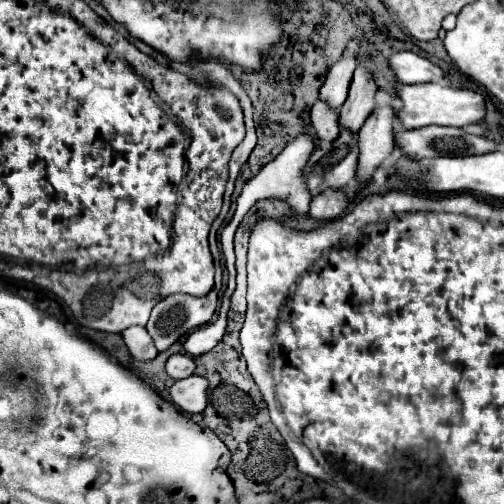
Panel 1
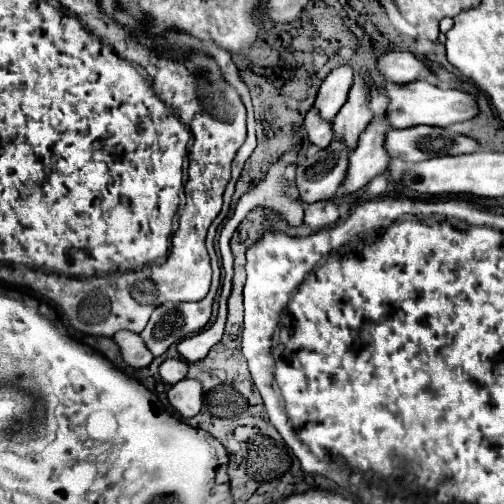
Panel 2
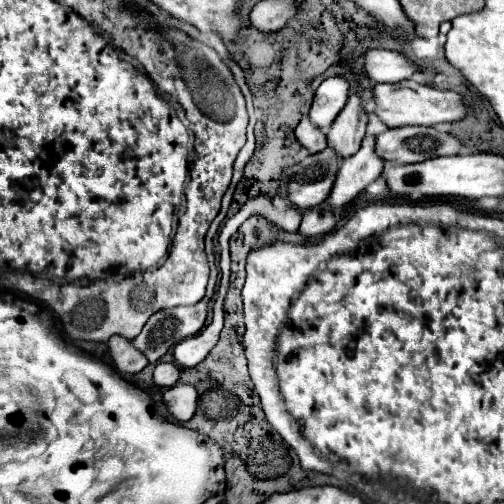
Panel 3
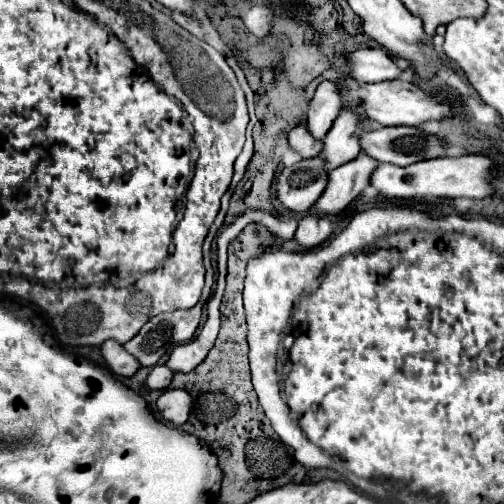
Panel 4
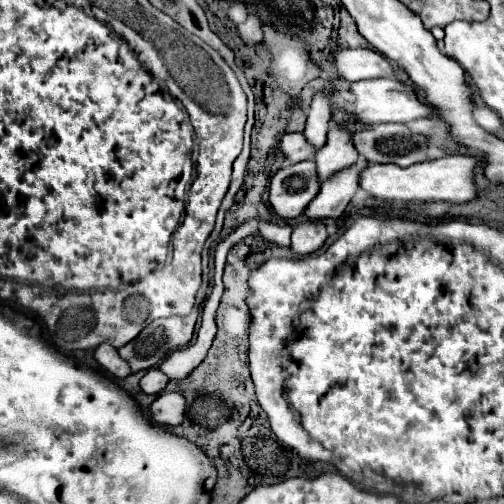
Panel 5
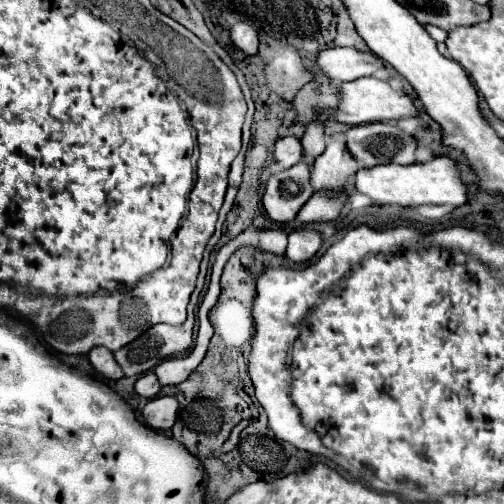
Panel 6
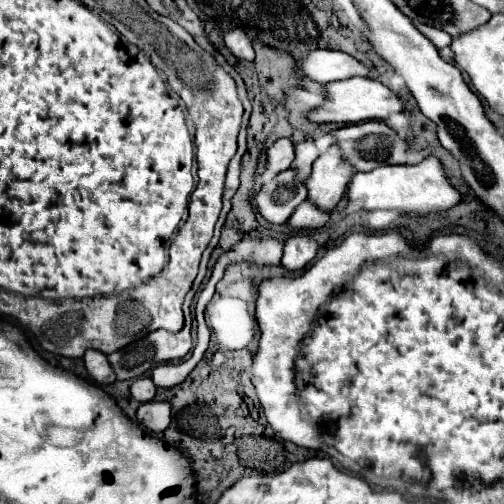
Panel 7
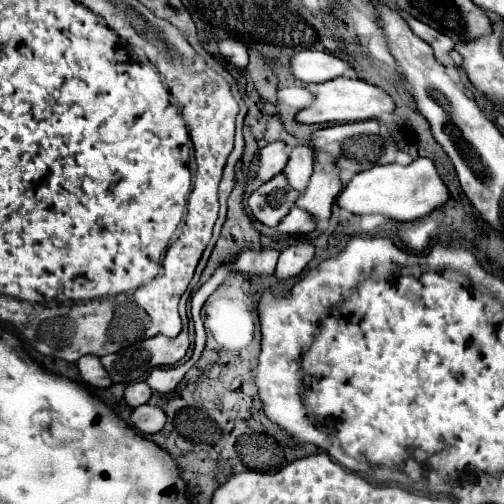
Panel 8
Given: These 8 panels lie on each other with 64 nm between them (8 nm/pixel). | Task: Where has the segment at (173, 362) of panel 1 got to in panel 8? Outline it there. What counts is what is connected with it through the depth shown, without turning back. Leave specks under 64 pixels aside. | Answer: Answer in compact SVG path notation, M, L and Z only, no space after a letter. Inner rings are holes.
M136 382L136 384L130 384L126 390L124 390L124 400L128 406L136 408L140 404L146 404L152 396L152 388L146 384L146 382Z

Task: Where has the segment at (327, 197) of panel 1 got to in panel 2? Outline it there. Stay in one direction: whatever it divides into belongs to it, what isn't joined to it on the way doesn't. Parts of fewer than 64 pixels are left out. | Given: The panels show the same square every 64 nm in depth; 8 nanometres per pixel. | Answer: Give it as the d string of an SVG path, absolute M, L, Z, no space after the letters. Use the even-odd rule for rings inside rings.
M320 200L320 202L314 202L310 206L306 206L306 216L304 216L304 222L310 226L310 228L324 228L324 226L330 226L338 220L338 206L334 200Z

